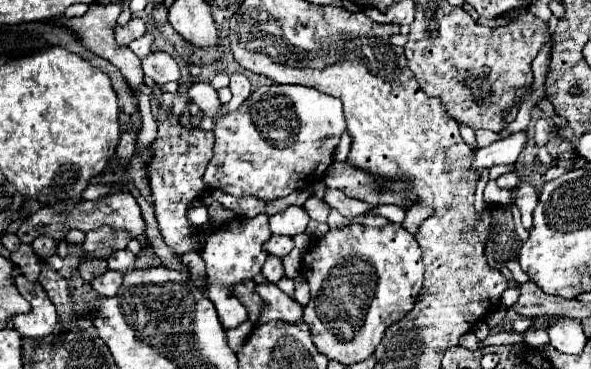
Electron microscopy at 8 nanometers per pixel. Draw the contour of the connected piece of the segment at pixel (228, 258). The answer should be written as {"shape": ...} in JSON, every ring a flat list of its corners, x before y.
{"shape":[[256,215,252,219,236,217,236,219,232,219,232,223,226,223,224,227,216,229,206,239,202,259,206,263,206,273,208,273,208,297,216,305,216,311,218,311,218,317,220,317,224,329,234,329,248,319,246,307,232,295,230,287,260,273,260,269,268,257,268,253,262,249,262,245,270,239,270,235,272,233,268,227,268,215]]}

